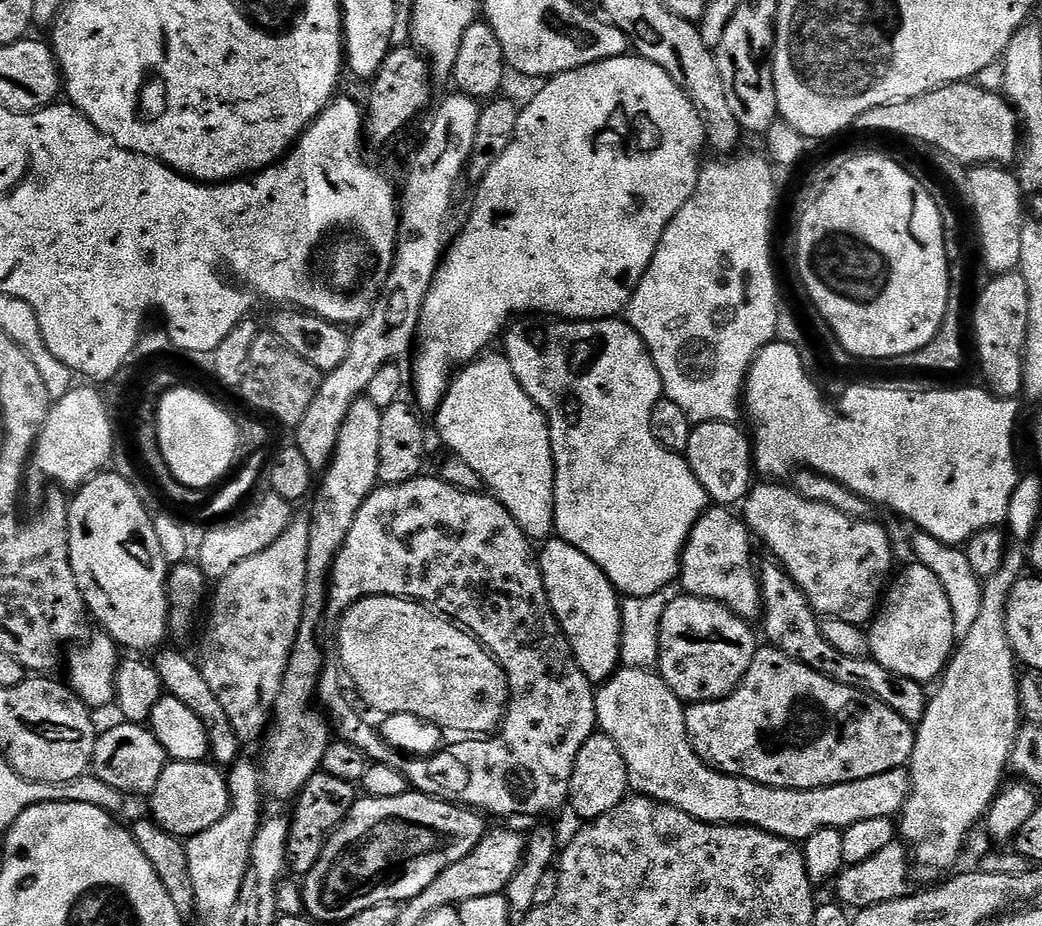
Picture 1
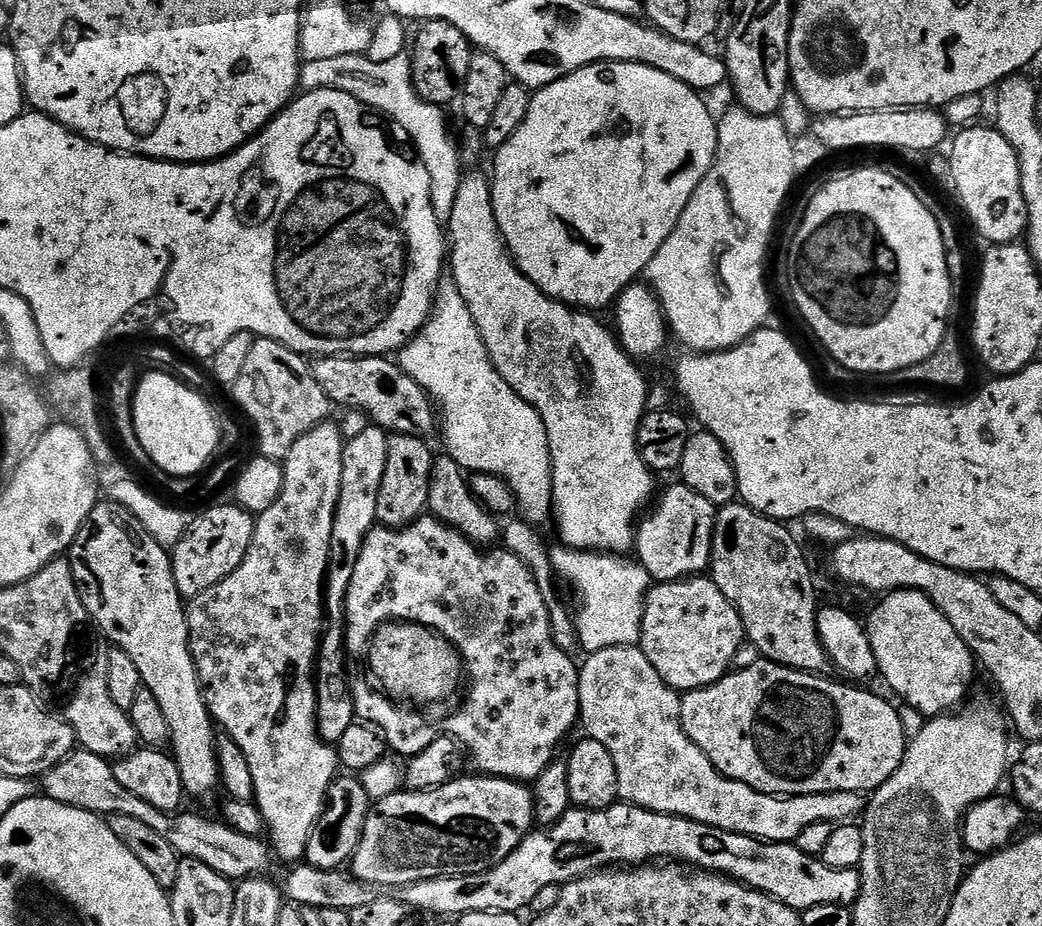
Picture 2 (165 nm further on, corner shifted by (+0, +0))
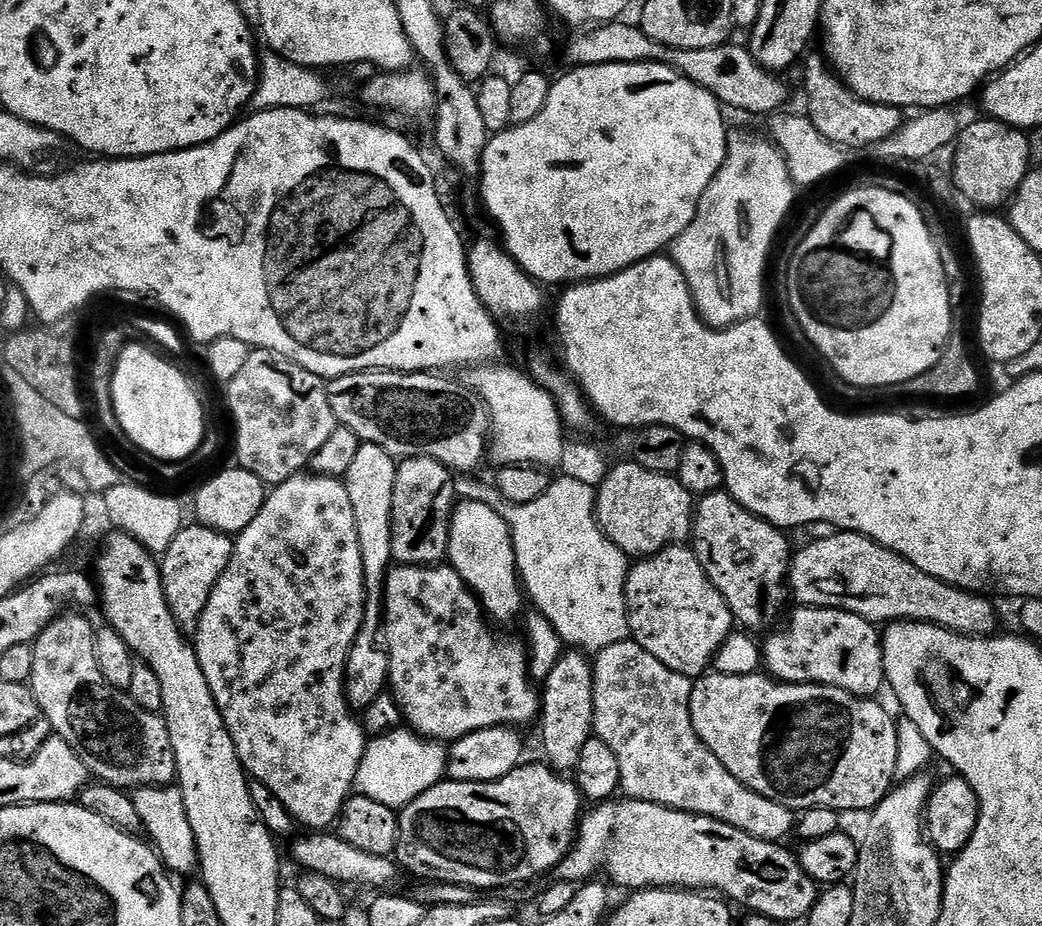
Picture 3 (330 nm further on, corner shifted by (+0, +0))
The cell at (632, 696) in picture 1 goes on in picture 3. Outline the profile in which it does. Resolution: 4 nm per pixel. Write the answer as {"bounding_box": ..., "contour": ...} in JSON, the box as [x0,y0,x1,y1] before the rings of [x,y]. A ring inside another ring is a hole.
{"bounding_box":[592,638,798,842],"contour":[[[631,638],[595,653],[592,677],[594,678],[594,718],[592,719],[594,736],[595,739],[606,742],[606,746],[610,746],[610,750],[614,750],[614,755],[618,758],[618,770],[620,771],[620,792],[627,799],[645,800],[651,804],[661,804],[667,808],[677,808],[679,812],[693,812],[695,816],[709,816],[715,820],[726,822],[730,826],[734,826],[759,840],[780,842],[785,839],[783,836],[789,835],[791,837],[793,835],[798,819],[797,813],[793,809],[782,806],[773,800],[762,798],[762,794],[758,794],[754,790],[750,790],[742,782],[738,782],[738,778],[734,778],[734,774],[726,771],[722,766],[722,762],[718,762],[718,758],[714,758],[712,751],[698,738],[688,709],[693,685],[693,681],[689,677],[683,676],[681,672],[675,672],[666,666],[662,666],[662,662],[658,662],[658,658],[654,658],[654,654],[646,654],[646,650],[642,650],[642,646],[638,646],[635,640]]]}

